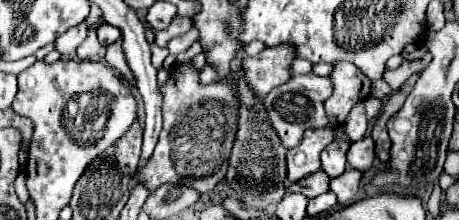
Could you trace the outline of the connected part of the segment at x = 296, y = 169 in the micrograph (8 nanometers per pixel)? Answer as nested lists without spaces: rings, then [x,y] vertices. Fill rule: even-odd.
[[[332,127],[306,129],[302,143],[294,149],[288,149],[288,157],[286,157],[288,181],[294,183],[294,181],[318,171],[320,169],[320,153],[332,141],[334,141]]]

